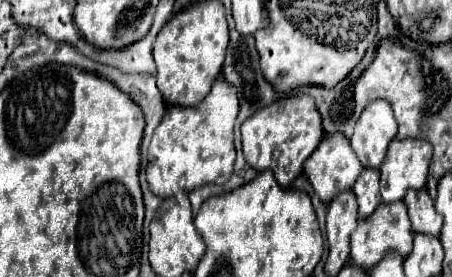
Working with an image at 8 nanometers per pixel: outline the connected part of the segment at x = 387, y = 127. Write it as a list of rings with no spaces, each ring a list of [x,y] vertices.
[[[375,99],[363,109],[363,115],[357,119],[351,147],[355,149],[363,167],[379,169],[395,135],[397,123],[391,111],[391,103]]]

